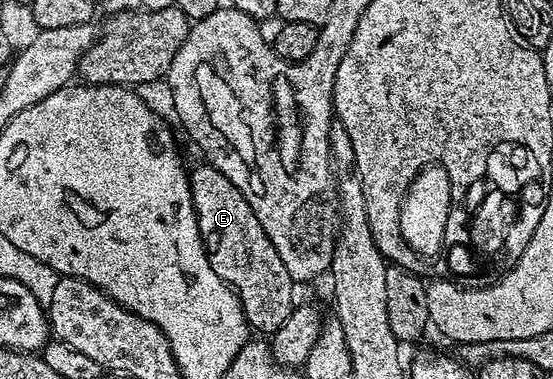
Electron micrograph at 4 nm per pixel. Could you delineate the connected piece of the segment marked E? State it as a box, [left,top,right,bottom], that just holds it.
[188,162,296,334]

